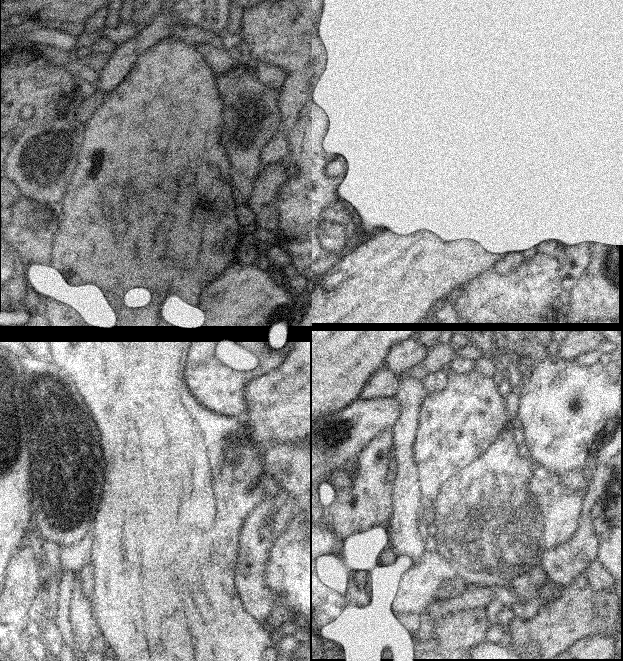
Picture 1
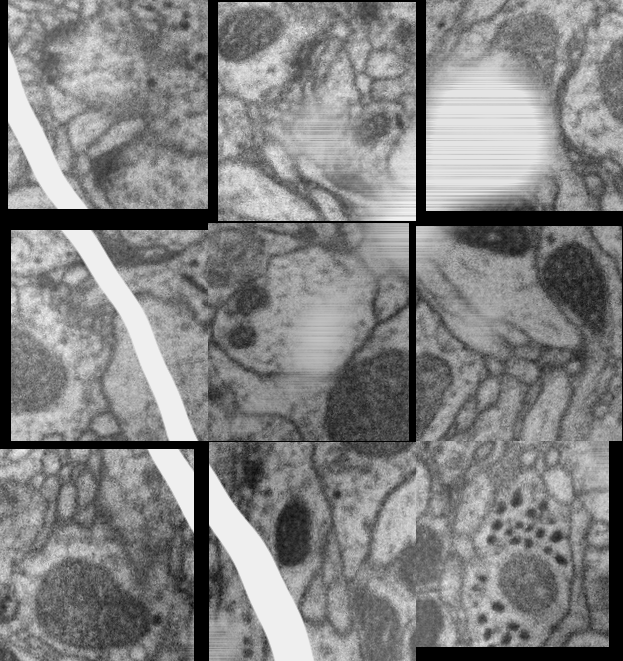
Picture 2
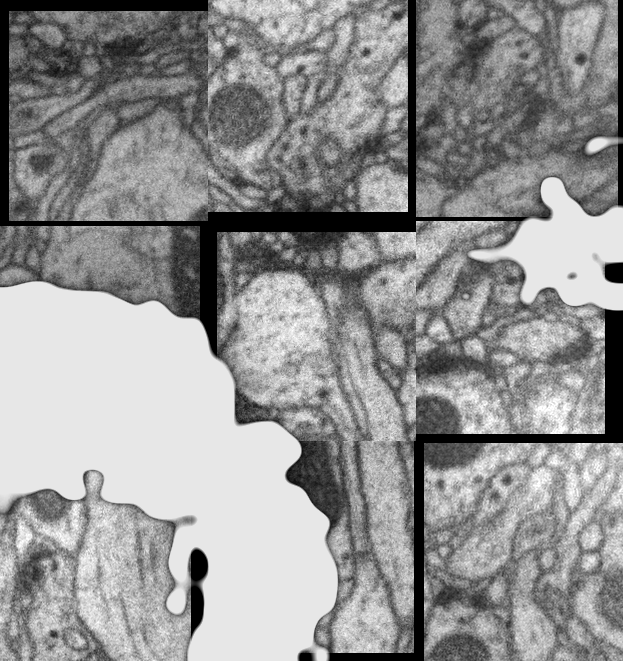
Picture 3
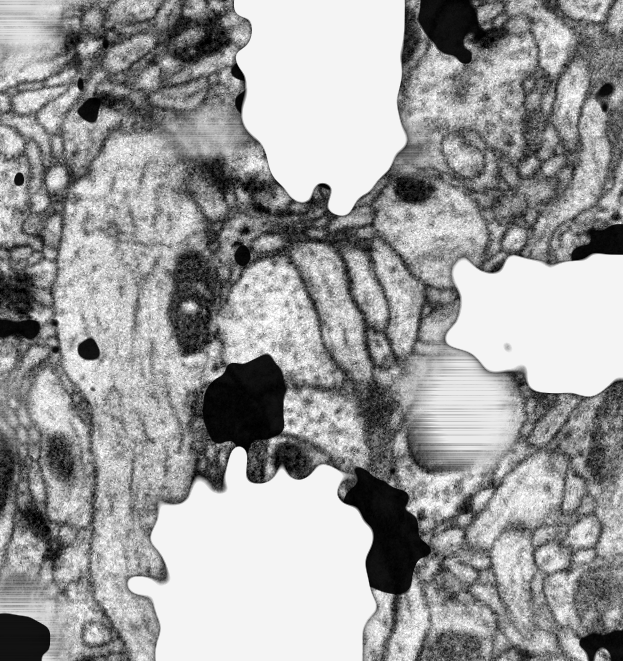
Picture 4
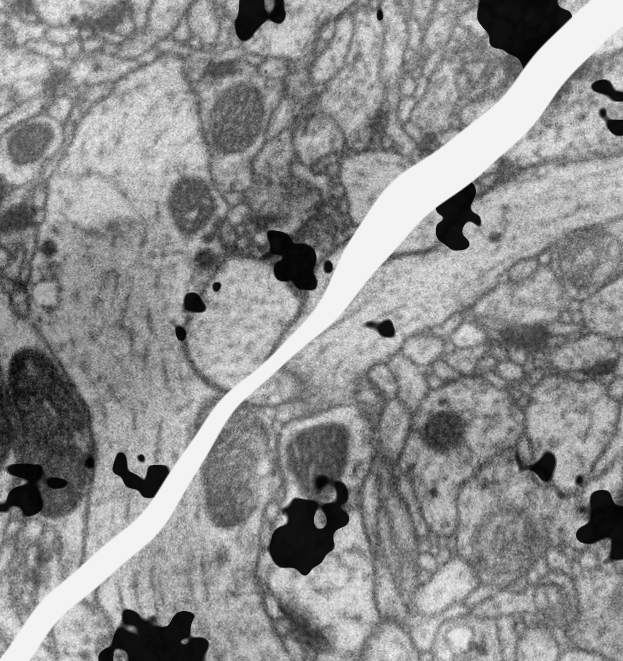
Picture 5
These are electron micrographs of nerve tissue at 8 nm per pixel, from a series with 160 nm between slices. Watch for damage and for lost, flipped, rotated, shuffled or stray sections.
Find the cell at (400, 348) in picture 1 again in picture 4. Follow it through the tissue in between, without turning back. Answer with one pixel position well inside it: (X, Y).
(440, 325)

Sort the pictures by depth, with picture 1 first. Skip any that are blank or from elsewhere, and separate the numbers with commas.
1, 5, 3, 4, 2

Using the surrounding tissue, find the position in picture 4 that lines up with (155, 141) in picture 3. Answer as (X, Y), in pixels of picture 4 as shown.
(146, 130)

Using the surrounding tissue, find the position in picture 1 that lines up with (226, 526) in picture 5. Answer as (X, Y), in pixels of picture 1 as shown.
(216, 530)

